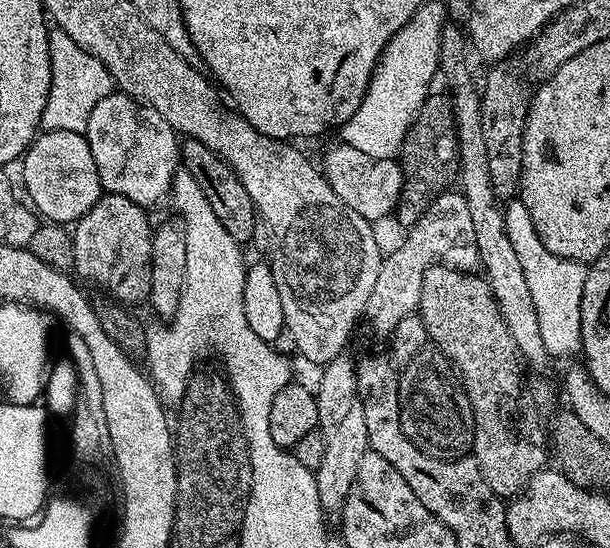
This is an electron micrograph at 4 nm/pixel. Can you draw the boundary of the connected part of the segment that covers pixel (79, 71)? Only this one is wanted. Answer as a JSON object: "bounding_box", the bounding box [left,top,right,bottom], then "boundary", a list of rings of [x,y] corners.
{"bounding_box":[41,27,115,133],"boundary":[[[54,27],[49,34],[49,57],[51,58],[51,90],[47,94],[47,102],[43,104],[41,128],[47,132],[55,130],[71,130],[84,133],[87,118],[103,98],[114,91],[115,85],[107,66],[99,62],[71,34],[59,27]]]}

